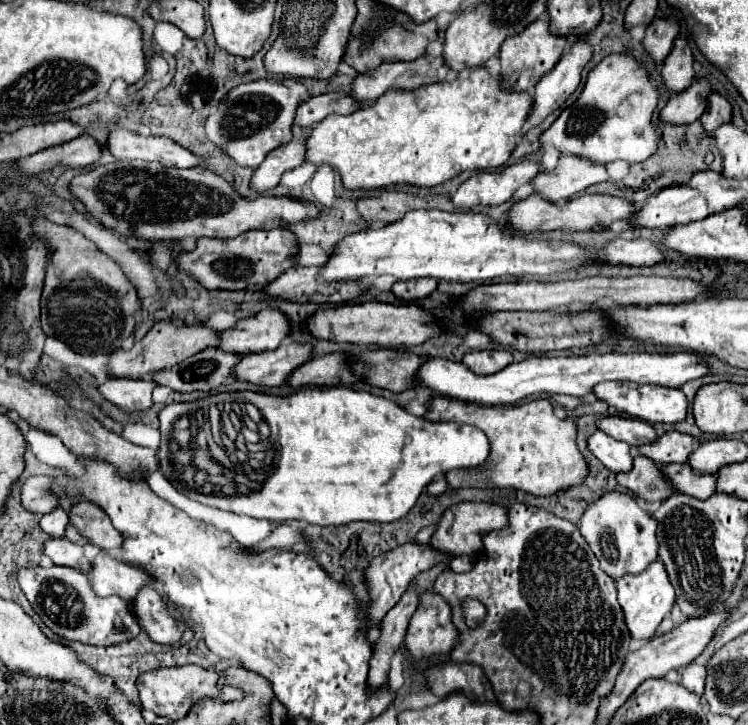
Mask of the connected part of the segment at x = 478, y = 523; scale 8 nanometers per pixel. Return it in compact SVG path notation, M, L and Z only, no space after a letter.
M458 503L446 509L440 517L436 531L430 539L430 547L450 557L456 555L478 555L482 553L482 537L492 529L502 529L506 525L506 509L494 503Z

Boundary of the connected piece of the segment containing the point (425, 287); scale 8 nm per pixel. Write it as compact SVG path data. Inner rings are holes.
M418 279L418 281L398 281L394 283L392 291L396 297L404 299L404 301L418 301L428 297L432 291L436 291L438 287L438 279Z

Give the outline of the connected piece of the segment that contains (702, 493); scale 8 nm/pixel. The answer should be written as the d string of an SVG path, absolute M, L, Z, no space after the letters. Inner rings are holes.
M688 463L660 465L660 469L666 481L672 485L672 489L676 489L678 493L684 493L696 499L708 499L716 491L716 477L696 473L690 469Z

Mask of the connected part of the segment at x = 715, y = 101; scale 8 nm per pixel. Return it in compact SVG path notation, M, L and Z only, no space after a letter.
M712 93L708 97L708 109L700 117L704 129L710 133L718 129L722 123L728 123L730 119L732 119L732 105L728 103L728 99L722 97L720 93Z

